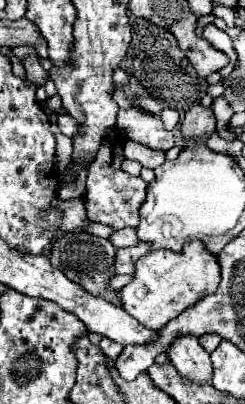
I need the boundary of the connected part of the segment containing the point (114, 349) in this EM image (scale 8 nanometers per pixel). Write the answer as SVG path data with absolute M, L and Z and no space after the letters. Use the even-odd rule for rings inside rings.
M102 338L102 342L100 342L100 350L104 352L106 358L112 358L112 360L118 358L118 354L122 352L122 348L124 348L124 346L120 346L120 344L116 344L116 342L108 340L108 338Z

